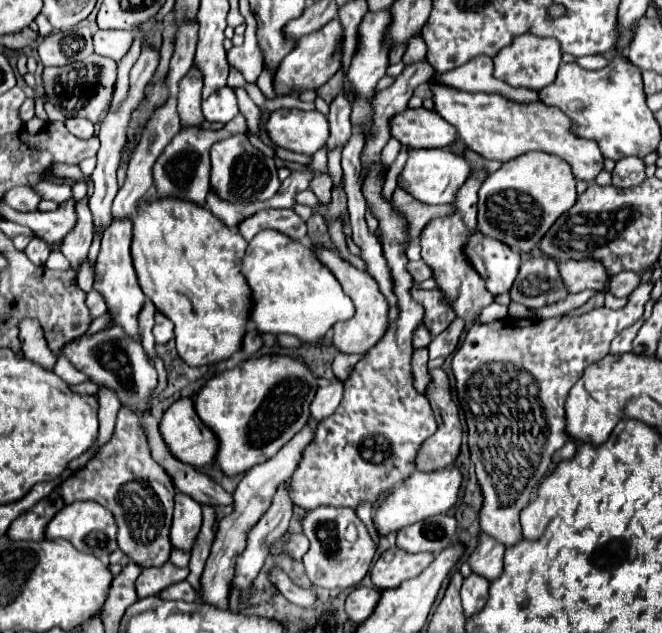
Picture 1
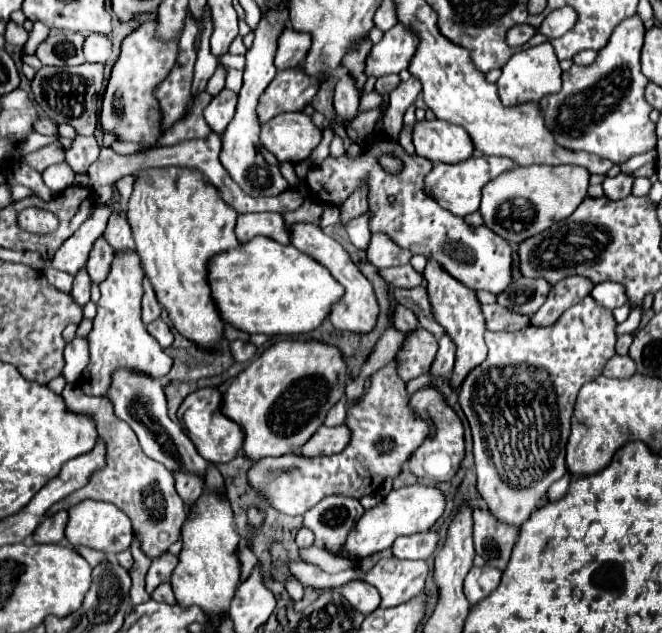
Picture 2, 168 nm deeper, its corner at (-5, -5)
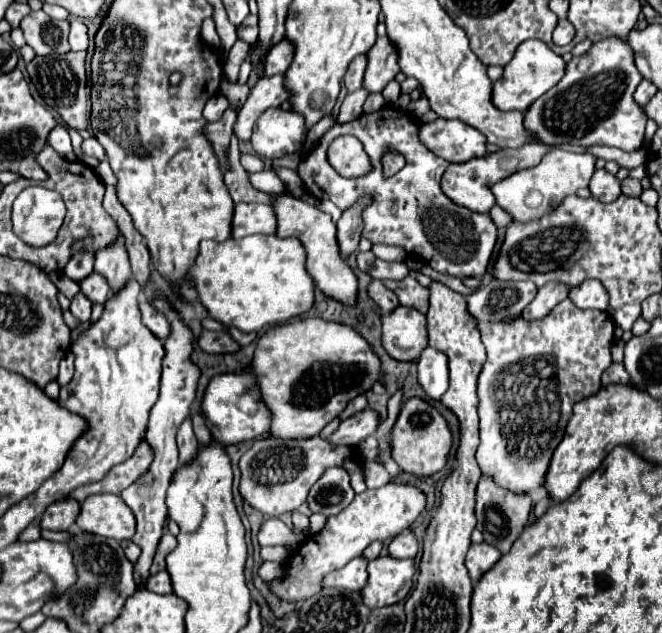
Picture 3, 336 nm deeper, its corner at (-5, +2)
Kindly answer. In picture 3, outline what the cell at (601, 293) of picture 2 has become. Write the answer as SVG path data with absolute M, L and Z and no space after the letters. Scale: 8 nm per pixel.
M583 280L579 286L571 288L569 298L575 302L577 308L595 308L595 310L607 310L609 294L605 292L605 286L599 280Z

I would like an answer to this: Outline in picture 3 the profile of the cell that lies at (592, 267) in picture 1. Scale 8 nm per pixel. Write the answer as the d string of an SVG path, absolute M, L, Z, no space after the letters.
M553 282L553 284L545 284L543 288L539 288L535 300L523 310L523 318L525 320L539 320L543 316L547 316L559 302L563 302L569 296L569 286L561 284L561 282Z

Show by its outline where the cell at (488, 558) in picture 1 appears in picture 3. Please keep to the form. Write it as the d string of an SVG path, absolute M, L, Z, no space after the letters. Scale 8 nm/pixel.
M481 478L477 486L477 504L475 504L475 516L477 516L477 530L483 534L487 544L493 544L501 554L507 554L511 544L517 540L525 524L529 522L531 514L531 498L529 496L517 496L503 488L499 488L491 478Z

